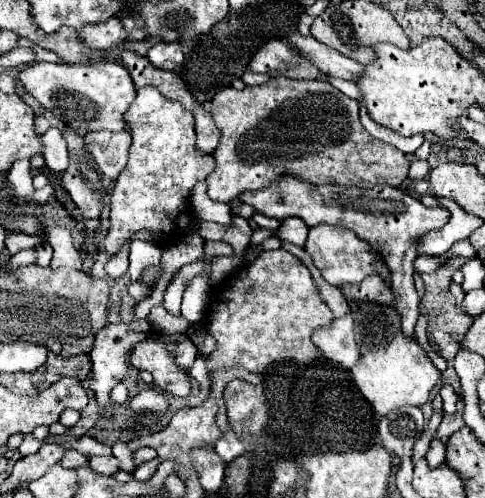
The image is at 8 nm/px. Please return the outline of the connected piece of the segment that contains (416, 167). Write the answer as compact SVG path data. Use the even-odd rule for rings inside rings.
M413 161L411 169L409 169L409 179L423 179L429 171L429 163L427 161Z

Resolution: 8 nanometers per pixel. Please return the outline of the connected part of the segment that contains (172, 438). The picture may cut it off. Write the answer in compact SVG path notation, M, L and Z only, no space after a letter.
M207 397L199 407L191 407L191 409L183 409L183 411L177 411L169 423L169 433L143 433L140 437L133 439L128 443L129 449L135 452L142 447L153 447L157 449L159 457L163 459L175 459L179 463L183 463L185 467L193 467L191 461L187 459L187 453L193 449L193 447L199 447L199 445L215 445L215 441L219 439L221 431L215 423L215 415L217 415L219 407L217 407L217 399L215 397Z

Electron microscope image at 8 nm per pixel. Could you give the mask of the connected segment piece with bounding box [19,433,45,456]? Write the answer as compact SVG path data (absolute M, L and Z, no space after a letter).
M31 433L25 434L24 440L19 447L19 451L22 456L27 456L36 453L44 444L44 441L35 439Z

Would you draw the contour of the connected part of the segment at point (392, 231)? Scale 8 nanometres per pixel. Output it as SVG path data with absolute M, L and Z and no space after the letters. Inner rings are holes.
M283 177L277 185L259 189L259 191L245 191L241 193L243 201L253 205L259 213L267 217L275 217L279 221L287 217L301 217L307 227L327 223L327 225L343 225L355 231L357 237L369 241L371 245L379 243L383 259L389 263L391 269L391 287L399 295L395 309L401 315L403 331L413 335L413 327L421 315L419 311L419 295L413 285L413 263L417 259L417 243L429 231L441 229L451 213L445 207L425 207L419 199L399 191L397 187L377 185L373 189L361 191L353 187L339 187L339 185L311 185L307 181L297 181L295 177Z

